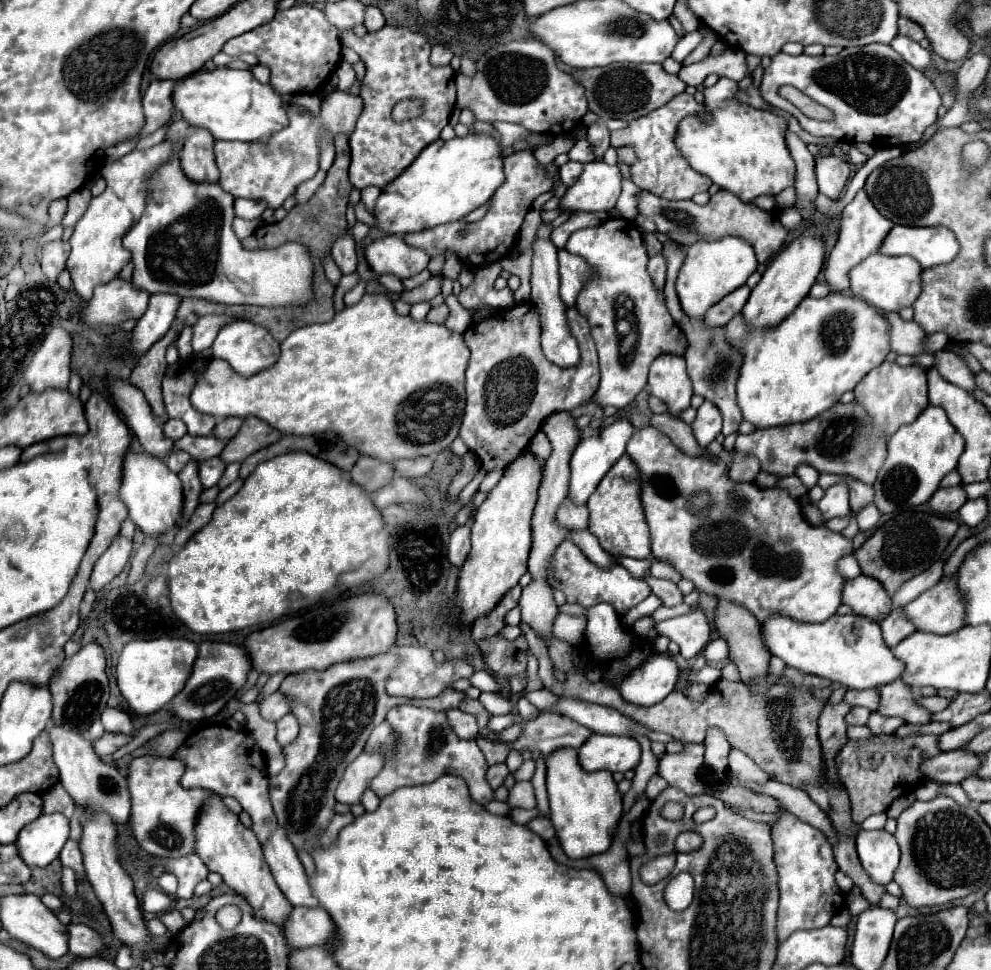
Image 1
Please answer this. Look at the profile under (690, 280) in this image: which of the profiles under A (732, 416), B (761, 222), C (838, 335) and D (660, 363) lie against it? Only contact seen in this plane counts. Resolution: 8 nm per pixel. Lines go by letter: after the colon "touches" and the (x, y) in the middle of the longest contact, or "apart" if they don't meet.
A: touches (676, 292)
B: touches (726, 236)
C: apart
D: apart

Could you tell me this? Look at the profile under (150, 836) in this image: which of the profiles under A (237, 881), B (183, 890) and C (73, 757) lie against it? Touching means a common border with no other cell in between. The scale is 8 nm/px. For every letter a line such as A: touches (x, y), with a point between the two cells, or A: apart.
A: touches (196, 820)
B: touches (172, 857)
C: touches (130, 799)

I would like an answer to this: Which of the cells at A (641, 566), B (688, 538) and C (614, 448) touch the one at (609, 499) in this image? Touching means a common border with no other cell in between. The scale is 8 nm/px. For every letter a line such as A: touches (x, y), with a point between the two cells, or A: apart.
A: touches (632, 557)
B: touches (641, 502)
C: touches (603, 477)

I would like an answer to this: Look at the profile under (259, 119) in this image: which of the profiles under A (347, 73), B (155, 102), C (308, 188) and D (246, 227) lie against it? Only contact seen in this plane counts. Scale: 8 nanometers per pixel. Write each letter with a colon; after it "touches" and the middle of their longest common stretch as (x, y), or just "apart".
A: apart
B: touches (170, 97)
C: apart
D: apart

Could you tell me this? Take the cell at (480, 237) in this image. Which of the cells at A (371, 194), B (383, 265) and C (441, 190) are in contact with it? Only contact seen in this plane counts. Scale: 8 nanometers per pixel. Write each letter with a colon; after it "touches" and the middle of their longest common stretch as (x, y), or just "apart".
A: apart
B: touches (415, 247)
C: touches (432, 227)

